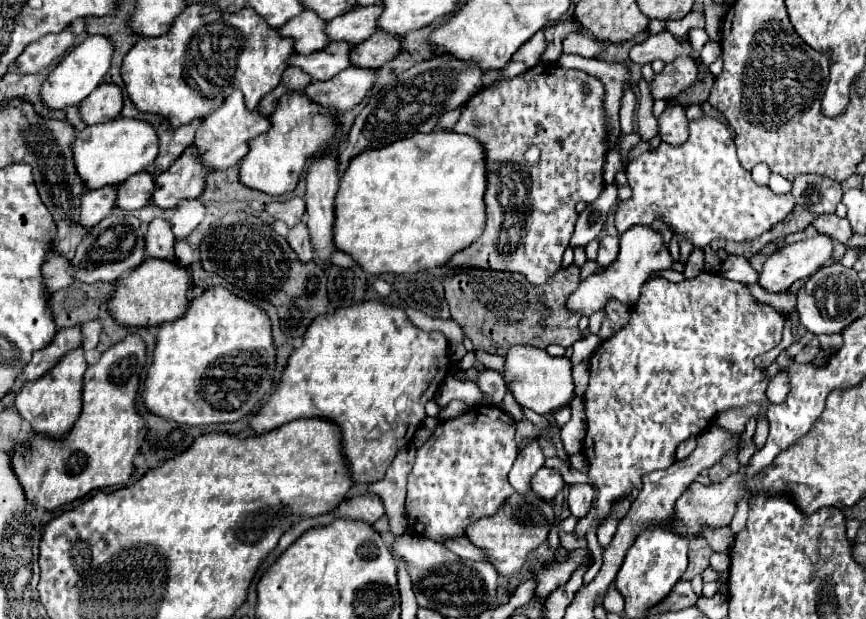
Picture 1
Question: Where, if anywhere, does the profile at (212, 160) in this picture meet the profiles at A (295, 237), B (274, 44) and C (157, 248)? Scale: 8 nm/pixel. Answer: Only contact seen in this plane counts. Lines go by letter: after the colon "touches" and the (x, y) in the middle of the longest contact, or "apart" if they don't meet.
A: apart
B: touches (224, 100)
C: apart

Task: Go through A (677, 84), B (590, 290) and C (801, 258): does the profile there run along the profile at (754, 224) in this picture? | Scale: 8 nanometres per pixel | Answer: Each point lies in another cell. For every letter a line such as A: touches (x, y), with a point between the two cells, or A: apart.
A: apart
B: touches (635, 225)
C: apart

